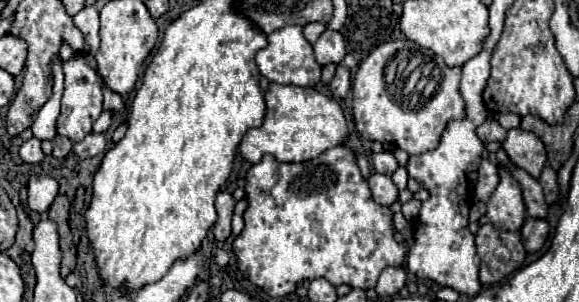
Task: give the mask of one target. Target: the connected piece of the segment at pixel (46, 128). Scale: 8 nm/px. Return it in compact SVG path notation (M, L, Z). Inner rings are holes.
M55 60L53 62L53 94L41 106L41 110L37 112L37 116L31 124L31 130L33 130L35 138L51 140L57 134L55 124L57 124L57 118L59 118L61 94L63 94L63 70L61 70L61 60Z

